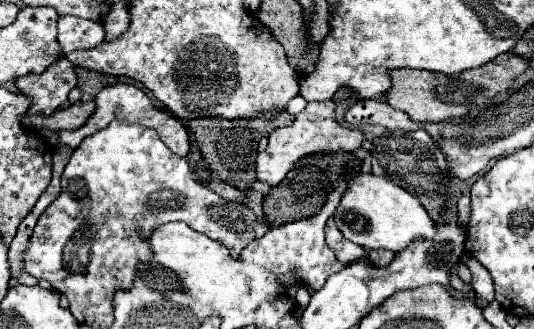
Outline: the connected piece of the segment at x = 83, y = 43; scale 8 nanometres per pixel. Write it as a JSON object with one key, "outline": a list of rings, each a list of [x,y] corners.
{"outline":[[[77,16],[59,18],[59,44],[65,54],[73,50],[95,48],[103,42],[103,38],[105,38],[103,24]]]}

